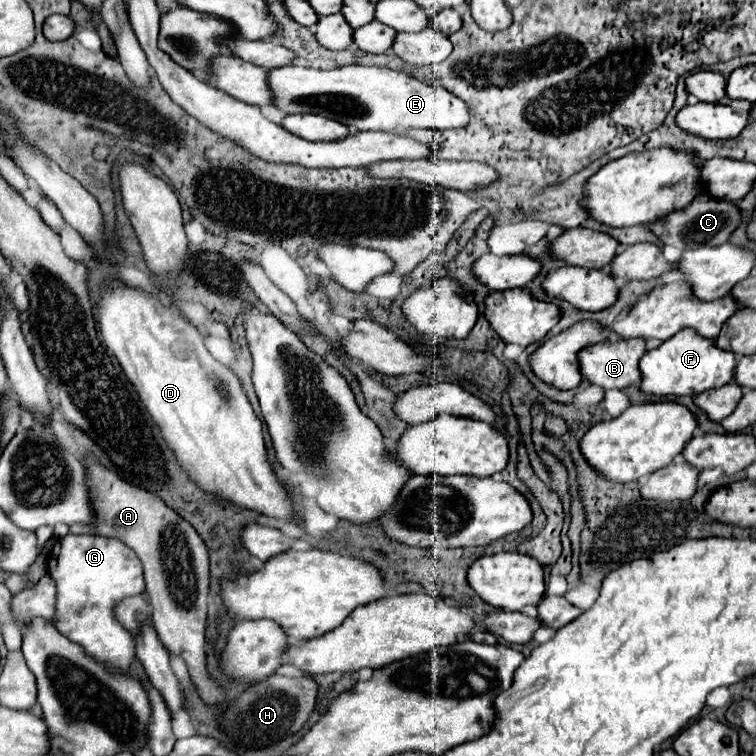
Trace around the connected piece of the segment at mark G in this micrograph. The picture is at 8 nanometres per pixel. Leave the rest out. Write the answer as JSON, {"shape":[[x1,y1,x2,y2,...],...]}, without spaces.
{"shape":[[66,535,56,541,48,555,48,573,58,587,56,629,70,641,82,645,94,659,118,671,128,671,134,661,134,637,114,619,112,607,124,597,144,591,142,563,134,551,118,539]]}

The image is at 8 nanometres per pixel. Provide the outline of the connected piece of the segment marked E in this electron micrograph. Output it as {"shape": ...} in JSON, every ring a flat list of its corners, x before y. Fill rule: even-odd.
{"shape":[[286,65,268,71,268,83,274,93,274,105,284,113,318,113,338,119,348,127,382,127,358,131,392,131,408,129,460,129,468,125,470,105,444,87,424,83,400,71,386,67,346,65,330,71]]}

